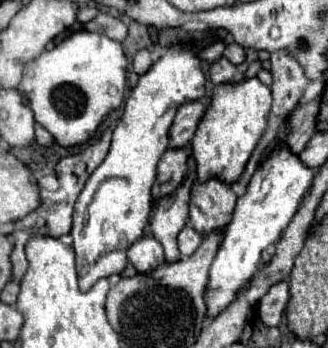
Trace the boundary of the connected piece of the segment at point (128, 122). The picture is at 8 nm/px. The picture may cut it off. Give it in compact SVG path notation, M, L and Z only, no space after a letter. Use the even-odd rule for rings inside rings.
M171 46L163 58L159 58L149 72L145 72L137 86L131 90L123 116L119 124L113 130L113 140L109 154L105 160L95 168L95 172L89 176L85 182L77 202L75 202L75 212L73 212L73 248L77 254L77 276L79 276L79 288L89 290L99 278L111 276L111 274L121 274L127 264L127 248L143 238L143 228L149 222L151 214L151 186L157 176L157 162L167 150L169 144L169 128L175 118L175 112L181 104L199 100L205 94L205 76L201 72L201 60L197 58L197 48L193 46Z

